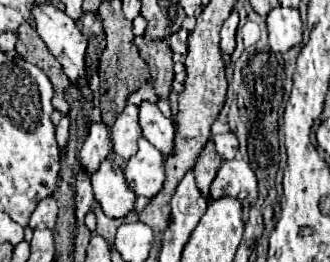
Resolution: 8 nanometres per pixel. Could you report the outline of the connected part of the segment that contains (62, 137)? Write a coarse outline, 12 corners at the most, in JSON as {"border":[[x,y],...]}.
{"border":[[61,118],[57,124],[57,142],[67,146],[69,118]]}

